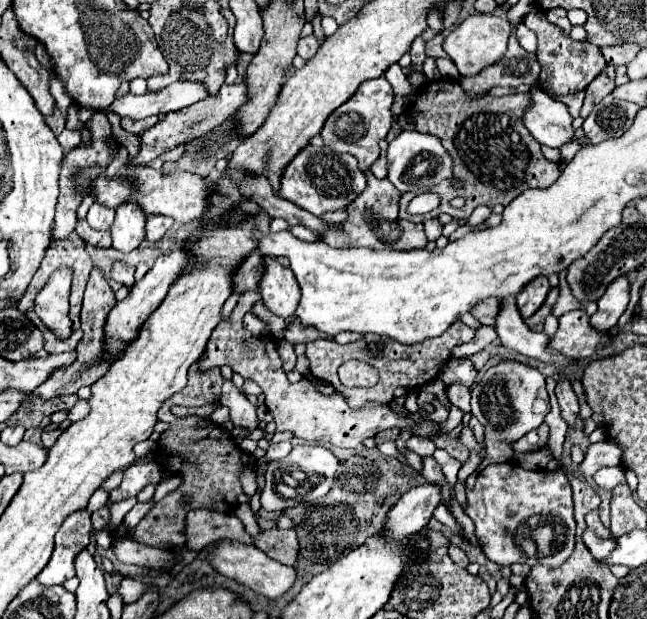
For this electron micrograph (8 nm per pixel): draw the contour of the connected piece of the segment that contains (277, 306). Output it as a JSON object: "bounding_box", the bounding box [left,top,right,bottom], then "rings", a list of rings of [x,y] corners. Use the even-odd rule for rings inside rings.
{"bounding_box":[259,256,299,318],"rings":[[[263,256],[263,274],[259,280],[263,304],[277,316],[289,318],[299,304],[299,284],[289,268],[281,266],[275,258]]]}

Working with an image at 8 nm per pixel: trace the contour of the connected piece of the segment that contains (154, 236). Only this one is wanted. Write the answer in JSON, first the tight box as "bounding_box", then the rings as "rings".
{"bounding_box":[147,216,173,242],"rings":[[[149,216],[147,218],[147,240],[149,242],[159,242],[165,234],[167,234],[167,230],[173,226],[173,218],[169,218],[169,216]]]}

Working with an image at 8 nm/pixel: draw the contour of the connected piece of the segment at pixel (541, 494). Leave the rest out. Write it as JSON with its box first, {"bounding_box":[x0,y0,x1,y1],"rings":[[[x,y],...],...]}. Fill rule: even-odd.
{"bounding_box":[463,462,575,566],"rings":[[[507,462],[507,466],[487,466],[479,472],[473,490],[467,492],[463,512],[475,524],[475,536],[483,554],[499,566],[511,566],[515,562],[527,566],[561,566],[575,548],[573,492],[565,474],[561,472],[533,472],[511,462]]]}

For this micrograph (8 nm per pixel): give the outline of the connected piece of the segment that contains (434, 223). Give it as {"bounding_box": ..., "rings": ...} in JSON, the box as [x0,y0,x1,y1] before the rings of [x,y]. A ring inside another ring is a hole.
{"bounding_box":[423,218,443,242],"rings":[[[433,218],[433,220],[425,220],[423,224],[425,224],[425,234],[427,234],[427,238],[429,238],[431,242],[435,242],[435,240],[441,236],[443,226],[439,224],[437,218]]]}

